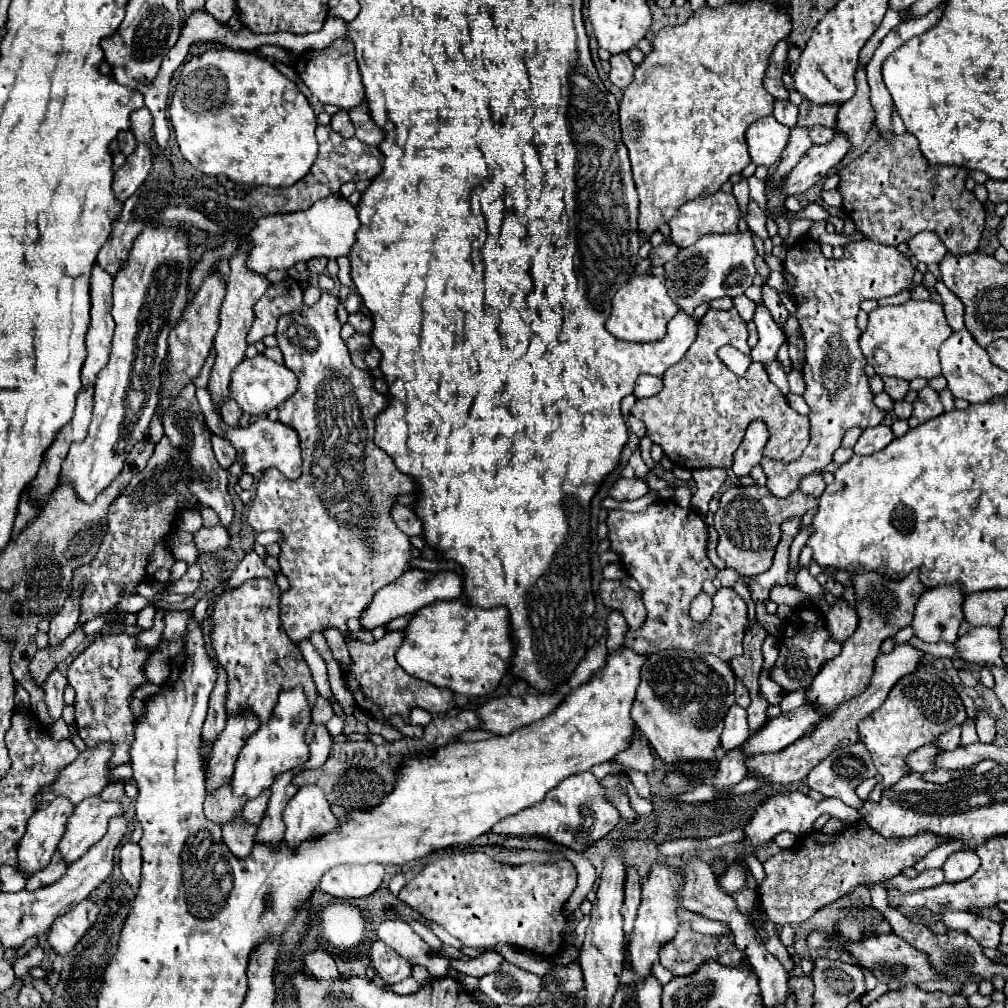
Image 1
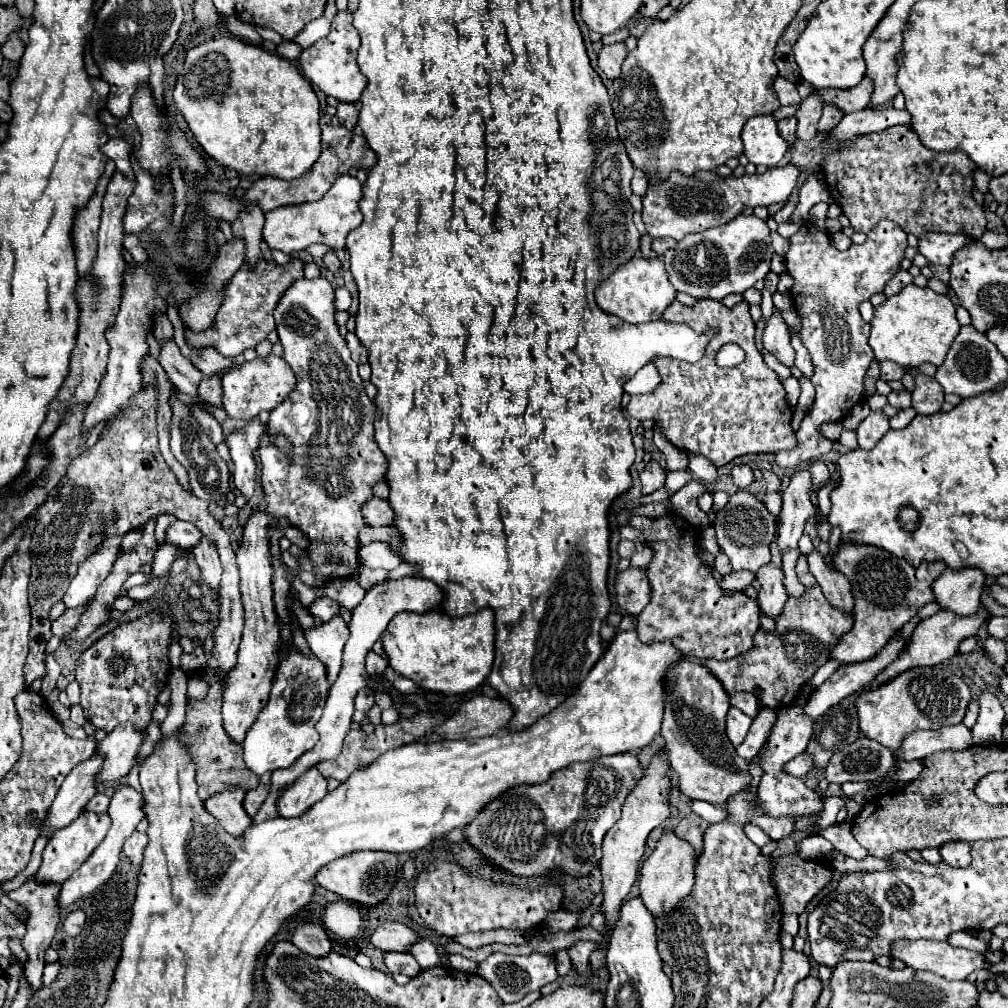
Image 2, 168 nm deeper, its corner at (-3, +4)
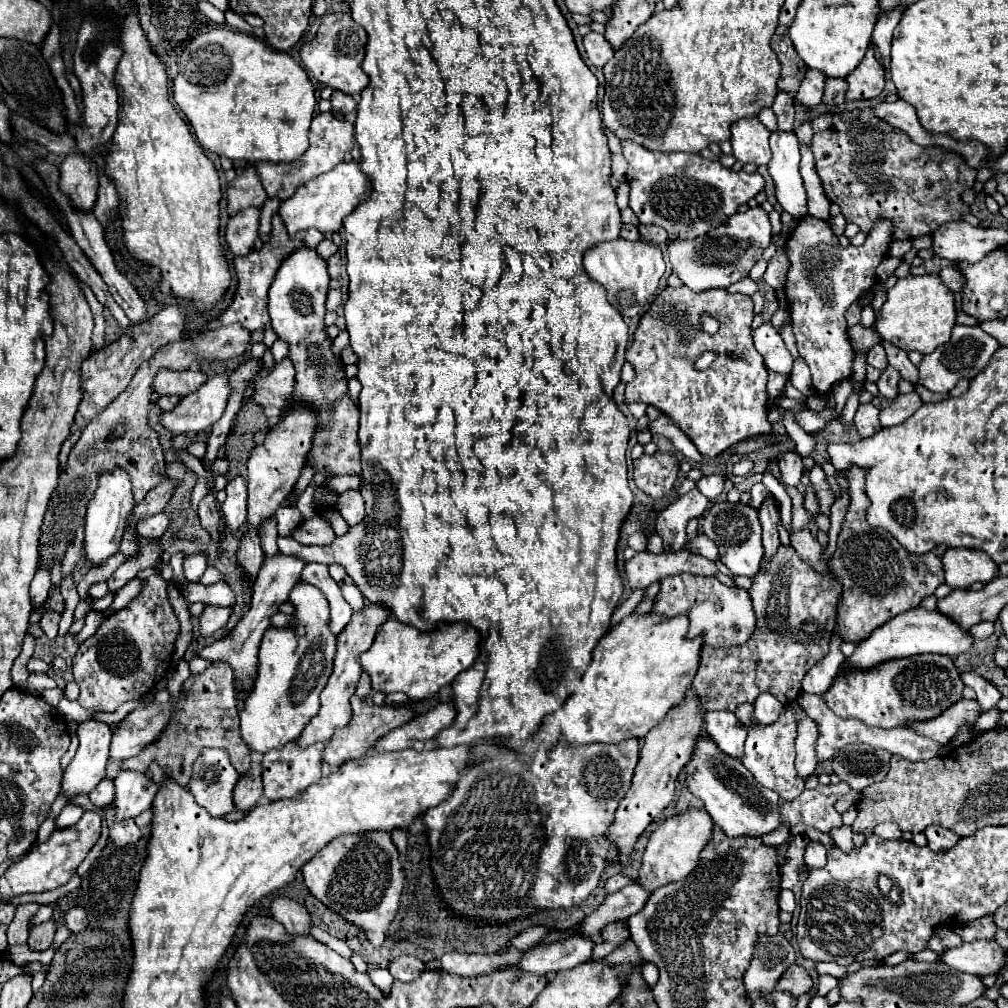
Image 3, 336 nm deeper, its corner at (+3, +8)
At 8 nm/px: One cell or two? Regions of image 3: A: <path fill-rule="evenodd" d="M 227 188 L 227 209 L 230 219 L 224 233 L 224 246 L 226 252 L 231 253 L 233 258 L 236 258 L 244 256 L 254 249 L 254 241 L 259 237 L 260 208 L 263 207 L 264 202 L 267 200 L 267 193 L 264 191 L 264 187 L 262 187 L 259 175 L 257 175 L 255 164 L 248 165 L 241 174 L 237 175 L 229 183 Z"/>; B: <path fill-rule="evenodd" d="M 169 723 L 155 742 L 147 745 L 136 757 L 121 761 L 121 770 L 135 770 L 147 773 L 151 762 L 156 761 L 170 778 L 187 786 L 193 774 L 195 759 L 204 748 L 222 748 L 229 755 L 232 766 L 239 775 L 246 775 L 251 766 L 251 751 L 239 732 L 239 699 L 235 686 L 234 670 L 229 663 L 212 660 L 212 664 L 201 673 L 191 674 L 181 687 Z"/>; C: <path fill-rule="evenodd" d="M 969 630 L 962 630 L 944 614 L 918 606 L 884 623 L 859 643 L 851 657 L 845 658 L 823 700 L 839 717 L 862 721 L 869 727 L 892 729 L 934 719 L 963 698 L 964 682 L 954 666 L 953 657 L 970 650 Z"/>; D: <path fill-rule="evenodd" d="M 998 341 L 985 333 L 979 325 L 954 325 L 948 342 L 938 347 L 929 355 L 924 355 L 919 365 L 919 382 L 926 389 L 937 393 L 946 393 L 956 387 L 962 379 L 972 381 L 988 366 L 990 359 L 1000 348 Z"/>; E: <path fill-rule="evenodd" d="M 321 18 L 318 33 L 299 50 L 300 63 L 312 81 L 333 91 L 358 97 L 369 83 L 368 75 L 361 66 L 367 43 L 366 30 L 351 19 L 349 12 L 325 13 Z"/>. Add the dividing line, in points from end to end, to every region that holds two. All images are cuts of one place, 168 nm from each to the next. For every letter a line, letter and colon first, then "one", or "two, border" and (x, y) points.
A: two, border (259, 209), (248, 207), (230, 217)
B: one
C: two, border (952, 658), (940, 653), (913, 654), (886, 660), (865, 671), (837, 676)
D: one
E: one

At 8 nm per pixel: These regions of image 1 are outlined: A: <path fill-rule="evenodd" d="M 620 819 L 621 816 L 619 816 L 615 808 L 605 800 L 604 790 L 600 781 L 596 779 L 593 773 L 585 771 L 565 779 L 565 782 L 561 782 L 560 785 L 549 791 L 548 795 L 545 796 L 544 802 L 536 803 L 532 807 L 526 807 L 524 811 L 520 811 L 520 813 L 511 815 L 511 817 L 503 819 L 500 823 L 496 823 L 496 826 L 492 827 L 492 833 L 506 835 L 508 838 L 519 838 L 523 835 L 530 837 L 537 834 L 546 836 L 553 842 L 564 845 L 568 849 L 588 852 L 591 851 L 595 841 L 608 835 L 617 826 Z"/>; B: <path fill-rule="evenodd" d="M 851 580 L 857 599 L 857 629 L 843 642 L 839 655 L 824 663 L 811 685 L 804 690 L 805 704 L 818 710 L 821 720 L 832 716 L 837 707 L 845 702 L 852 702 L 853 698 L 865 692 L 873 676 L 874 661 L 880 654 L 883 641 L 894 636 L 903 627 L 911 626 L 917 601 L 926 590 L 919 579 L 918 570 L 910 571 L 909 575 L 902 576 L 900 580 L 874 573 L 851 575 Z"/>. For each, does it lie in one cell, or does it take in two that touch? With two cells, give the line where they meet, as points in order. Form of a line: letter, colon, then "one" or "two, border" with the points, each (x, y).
A: one
B: one

